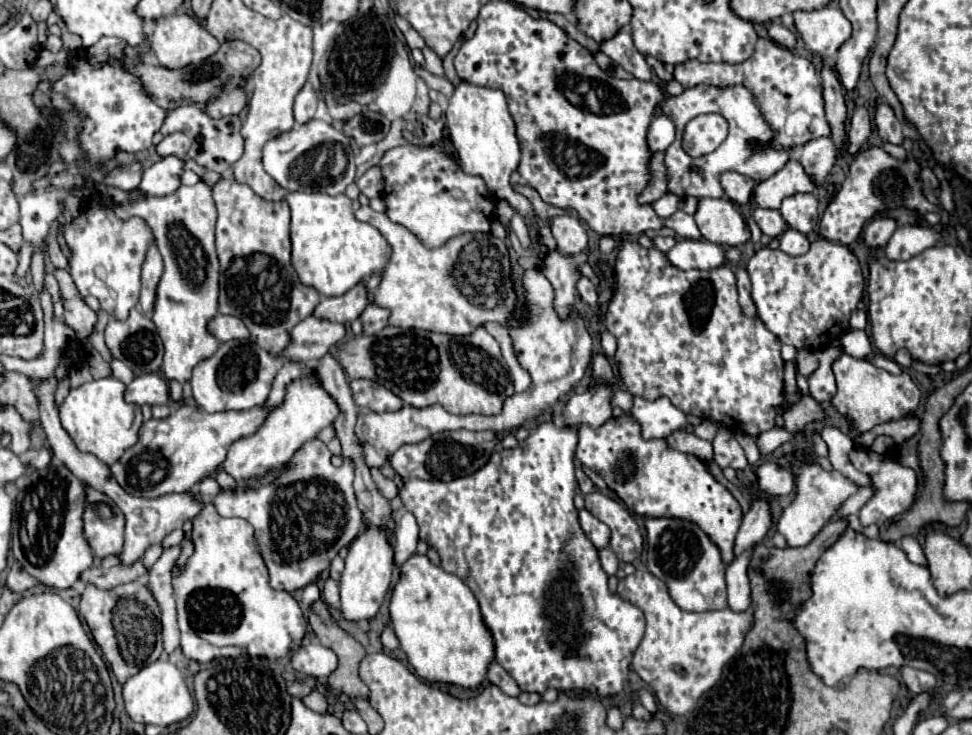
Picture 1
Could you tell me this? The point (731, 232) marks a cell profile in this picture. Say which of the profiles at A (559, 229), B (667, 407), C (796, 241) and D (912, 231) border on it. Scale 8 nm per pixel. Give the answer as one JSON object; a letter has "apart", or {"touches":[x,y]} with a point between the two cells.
{"A":"apart","B":"apart","C":"apart","D":"apart"}

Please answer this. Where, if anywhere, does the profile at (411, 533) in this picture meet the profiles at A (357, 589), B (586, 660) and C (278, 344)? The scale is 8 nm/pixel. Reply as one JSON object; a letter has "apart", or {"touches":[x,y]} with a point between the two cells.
{"A":{"touches":[392,564]},"B":{"touches":[416,521]},"C":"apart"}

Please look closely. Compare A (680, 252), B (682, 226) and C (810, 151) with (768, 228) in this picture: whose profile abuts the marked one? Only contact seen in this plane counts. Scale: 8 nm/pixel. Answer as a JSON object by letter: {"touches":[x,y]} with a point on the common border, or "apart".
{"A":"apart","B":"apart","C":"apart"}

